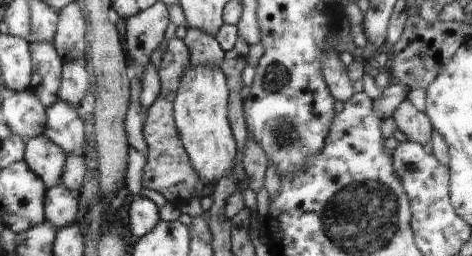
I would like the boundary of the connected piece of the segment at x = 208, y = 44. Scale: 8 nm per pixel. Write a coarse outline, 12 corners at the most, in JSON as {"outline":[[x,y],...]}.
{"outline":[[187,27],[194,66],[221,67],[225,52],[212,35]]}

